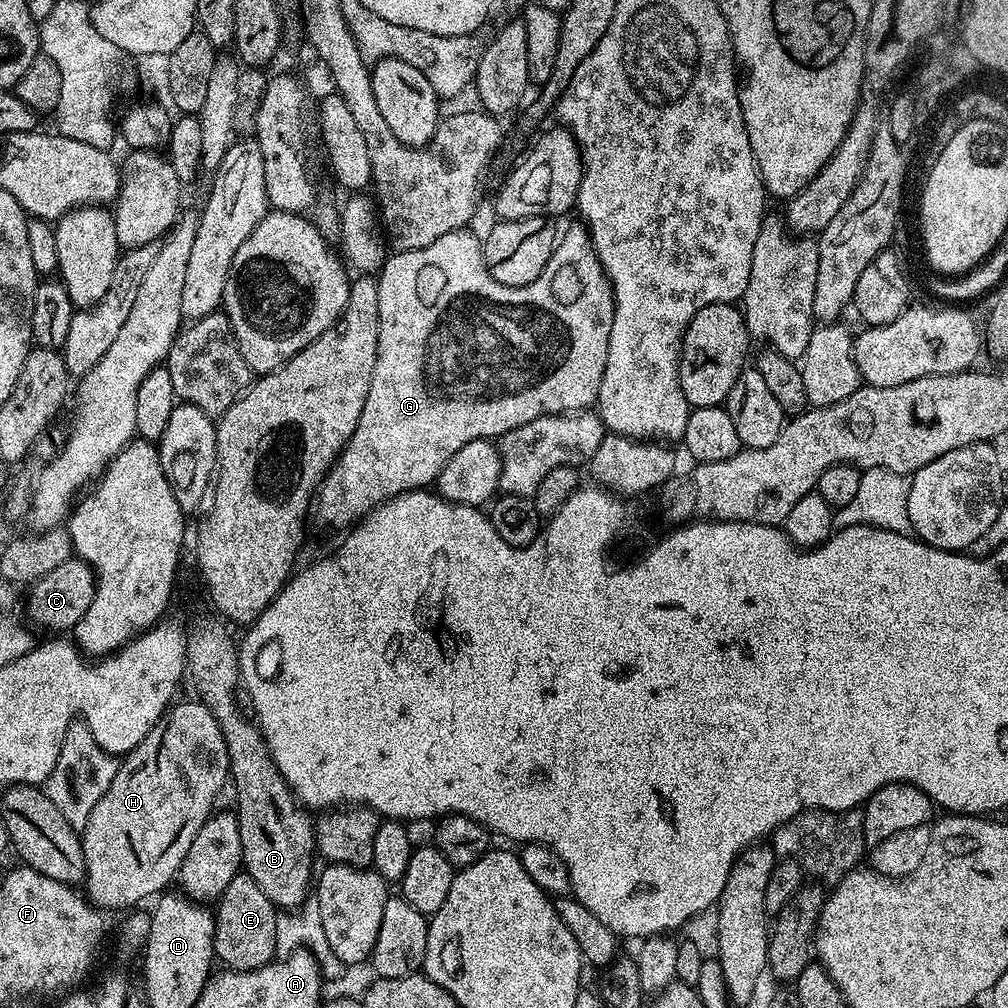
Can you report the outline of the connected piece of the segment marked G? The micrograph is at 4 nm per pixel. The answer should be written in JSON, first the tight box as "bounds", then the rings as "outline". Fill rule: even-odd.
{"bounds":[318,223,614,529],"outline":[[[583,223],[576,225],[568,233],[559,237],[552,250],[550,262],[525,288],[501,288],[494,282],[484,265],[484,249],[481,241],[476,240],[472,230],[461,230],[442,234],[438,242],[430,242],[430,246],[422,246],[422,250],[409,252],[392,252],[383,261],[376,282],[378,286],[378,318],[380,319],[380,341],[378,342],[378,358],[374,366],[374,378],[370,382],[370,394],[366,394],[366,406],[362,406],[362,418],[358,418],[358,426],[348,439],[348,444],[342,451],[332,469],[328,473],[318,493],[318,508],[320,516],[332,528],[351,529],[360,523],[373,508],[386,503],[403,492],[415,492],[429,487],[438,478],[442,466],[466,442],[487,440],[505,436],[510,430],[522,426],[526,422],[534,422],[534,418],[543,416],[559,416],[570,412],[588,410],[596,403],[596,395],[602,386],[602,374],[608,361],[610,346],[610,330],[614,322],[614,298],[612,283],[604,273],[604,268],[598,262],[596,251],[592,249],[592,239],[588,237],[588,229]]]}

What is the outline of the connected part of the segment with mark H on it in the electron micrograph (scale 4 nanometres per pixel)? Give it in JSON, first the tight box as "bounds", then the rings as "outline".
{"bounds":[80,699,229,909],"outline":[[[191,699],[185,704],[173,703],[150,734],[119,761],[110,790],[102,794],[90,814],[90,822],[86,822],[80,841],[86,858],[86,896],[97,909],[131,909],[136,906],[131,904],[163,893],[171,885],[168,883],[177,879],[182,858],[186,858],[186,850],[190,850],[190,842],[194,842],[194,834],[198,834],[213,815],[216,799],[224,783],[229,783],[228,753],[222,730],[208,707],[199,699]]]}

